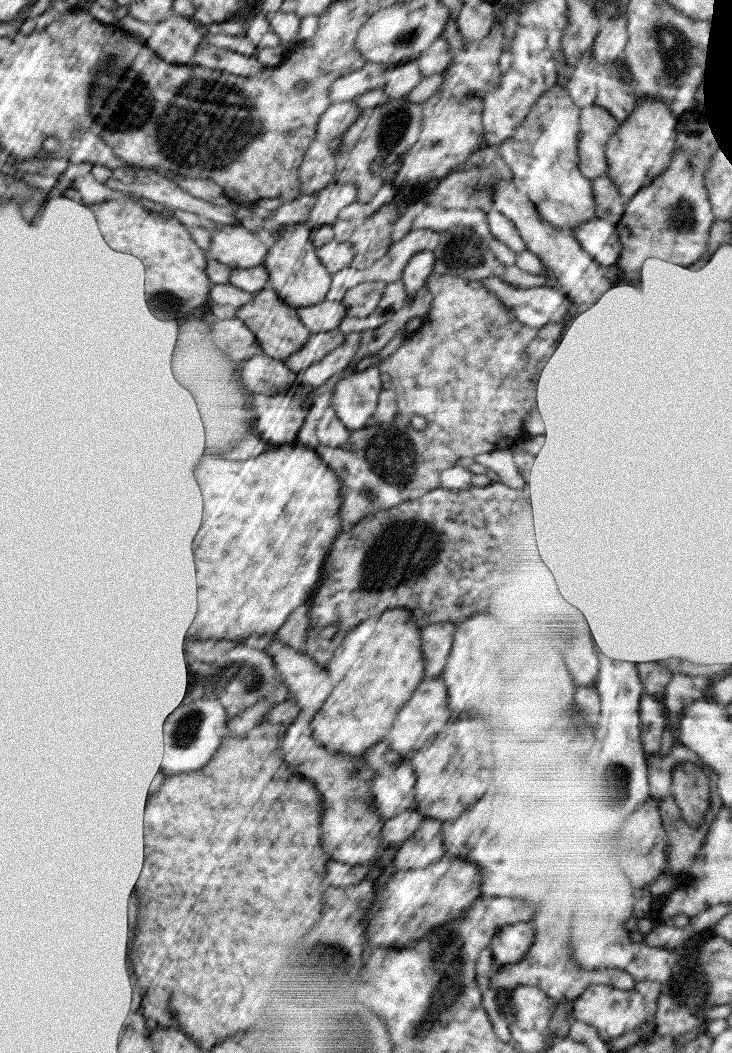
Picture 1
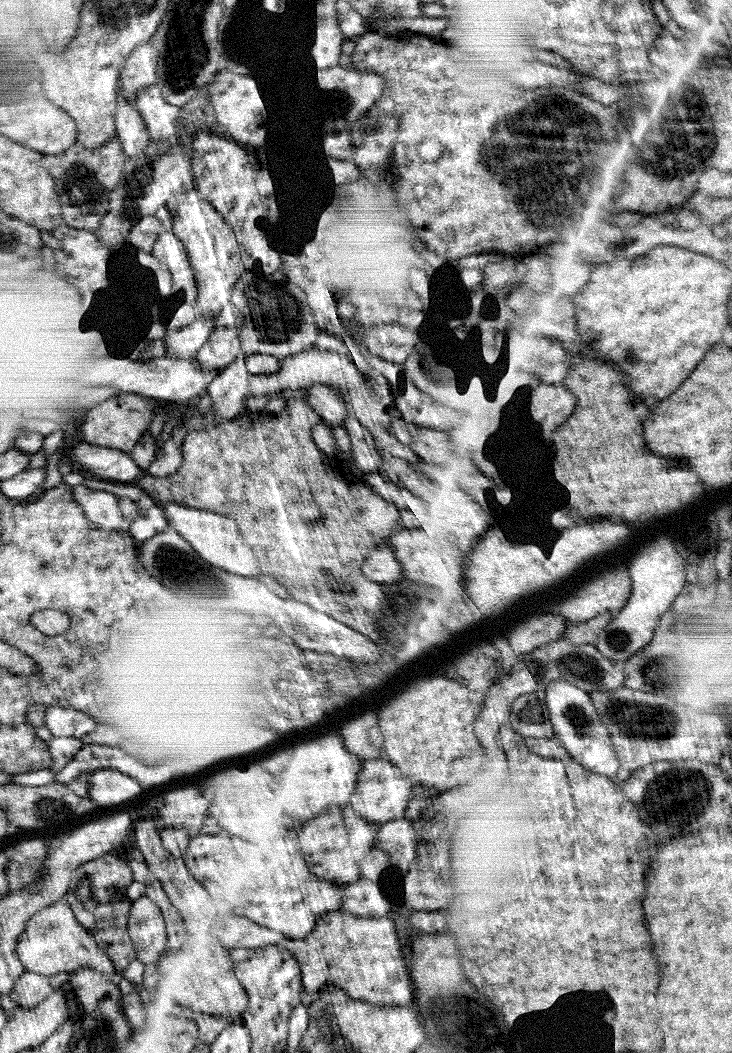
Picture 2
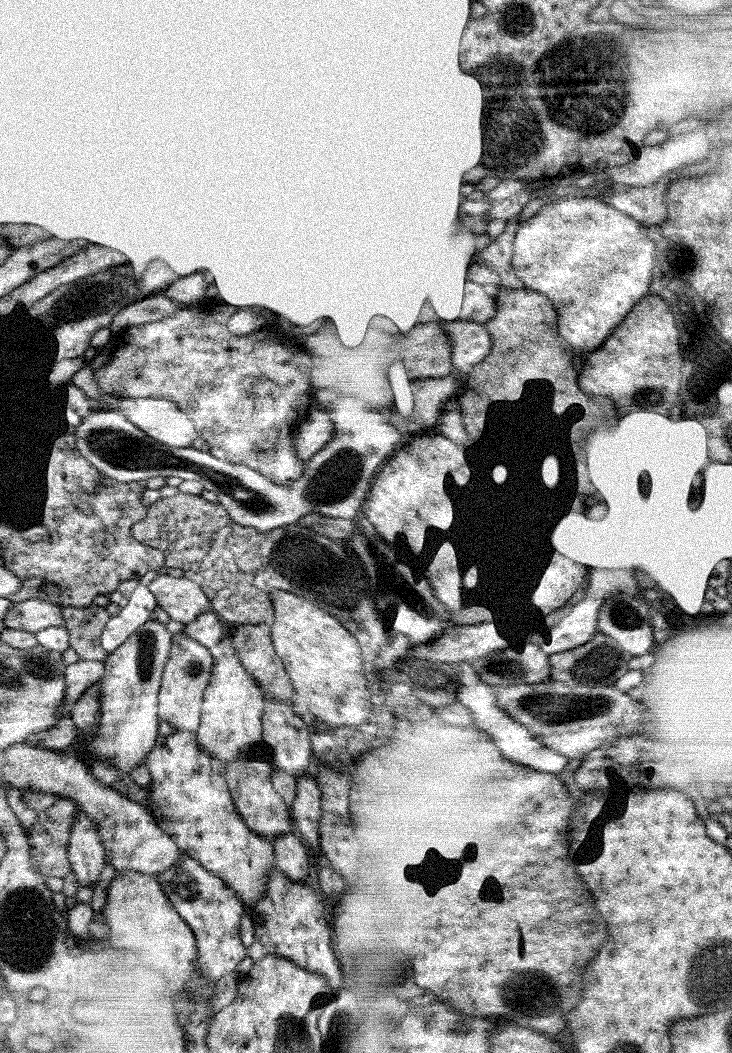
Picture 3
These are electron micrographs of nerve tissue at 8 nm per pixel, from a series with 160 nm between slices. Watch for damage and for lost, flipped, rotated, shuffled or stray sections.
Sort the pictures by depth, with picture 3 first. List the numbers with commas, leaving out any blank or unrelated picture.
3, 2, 1

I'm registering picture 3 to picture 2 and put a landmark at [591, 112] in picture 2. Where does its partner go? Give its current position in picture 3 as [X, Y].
[529, 60]

